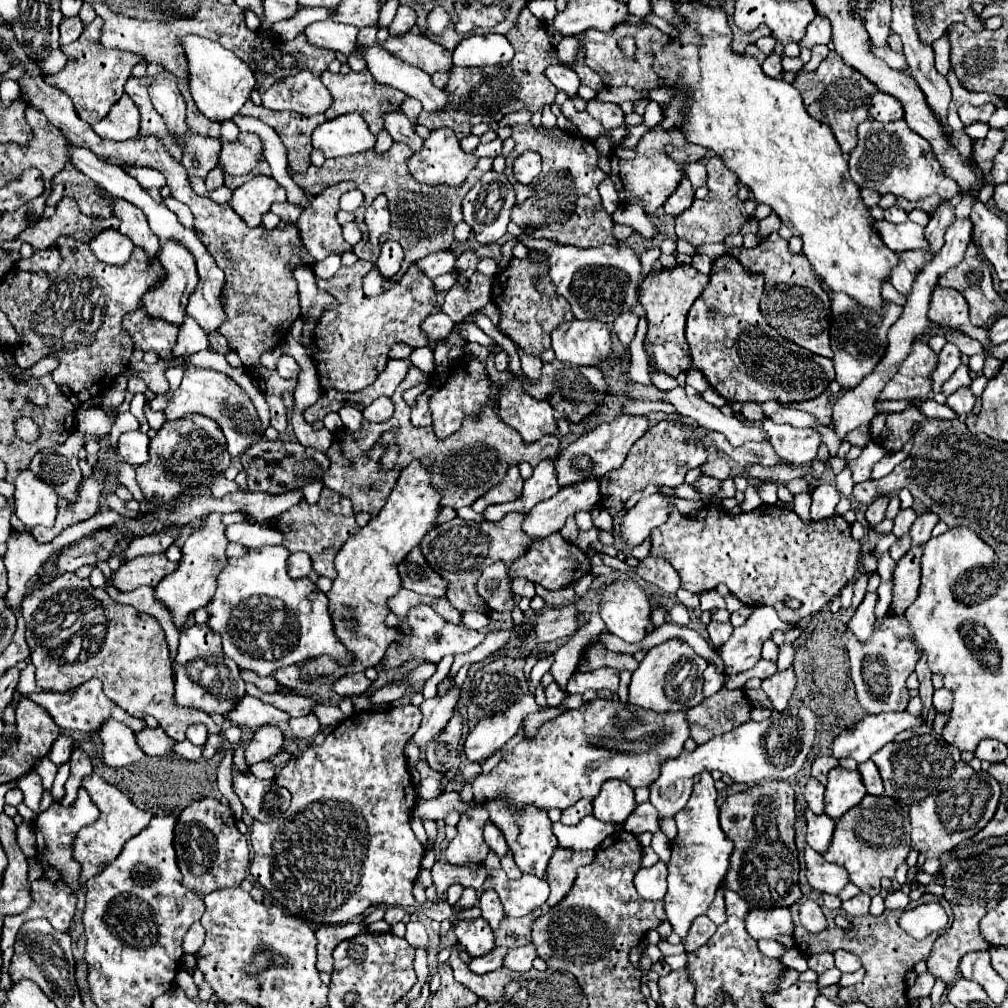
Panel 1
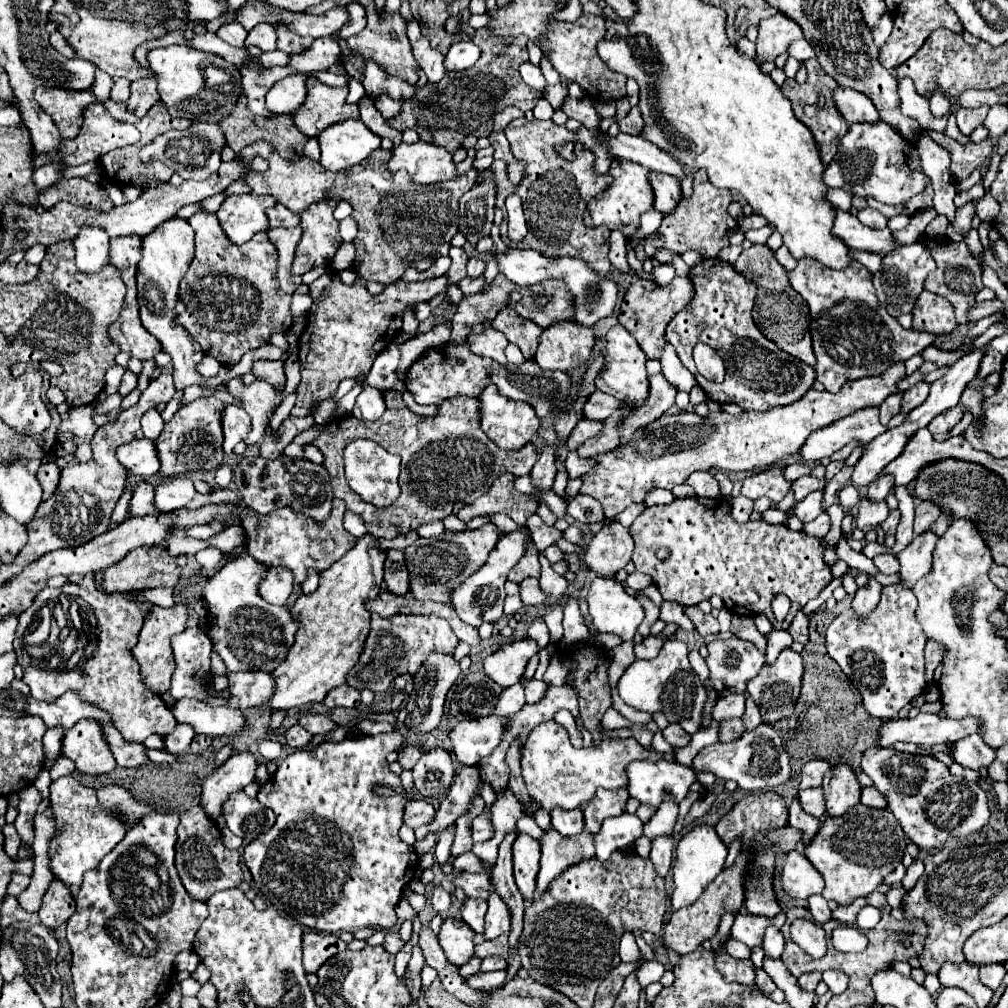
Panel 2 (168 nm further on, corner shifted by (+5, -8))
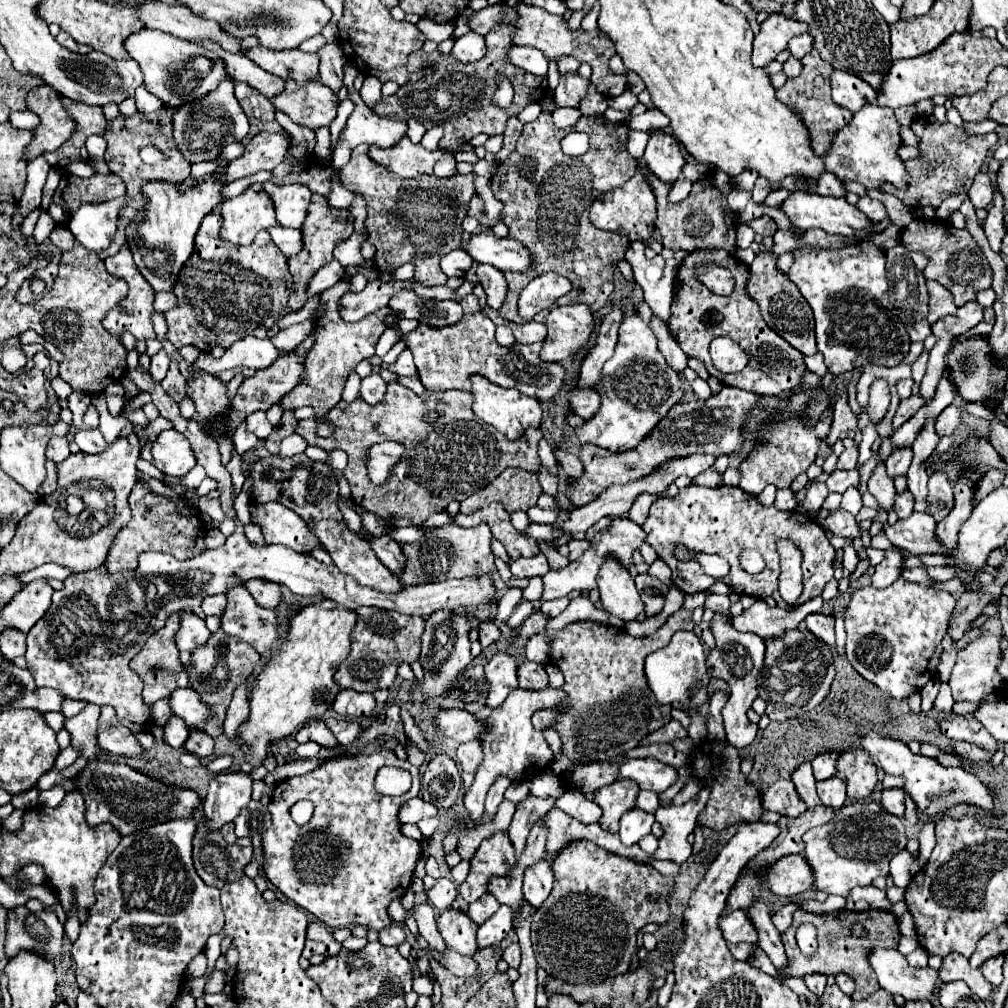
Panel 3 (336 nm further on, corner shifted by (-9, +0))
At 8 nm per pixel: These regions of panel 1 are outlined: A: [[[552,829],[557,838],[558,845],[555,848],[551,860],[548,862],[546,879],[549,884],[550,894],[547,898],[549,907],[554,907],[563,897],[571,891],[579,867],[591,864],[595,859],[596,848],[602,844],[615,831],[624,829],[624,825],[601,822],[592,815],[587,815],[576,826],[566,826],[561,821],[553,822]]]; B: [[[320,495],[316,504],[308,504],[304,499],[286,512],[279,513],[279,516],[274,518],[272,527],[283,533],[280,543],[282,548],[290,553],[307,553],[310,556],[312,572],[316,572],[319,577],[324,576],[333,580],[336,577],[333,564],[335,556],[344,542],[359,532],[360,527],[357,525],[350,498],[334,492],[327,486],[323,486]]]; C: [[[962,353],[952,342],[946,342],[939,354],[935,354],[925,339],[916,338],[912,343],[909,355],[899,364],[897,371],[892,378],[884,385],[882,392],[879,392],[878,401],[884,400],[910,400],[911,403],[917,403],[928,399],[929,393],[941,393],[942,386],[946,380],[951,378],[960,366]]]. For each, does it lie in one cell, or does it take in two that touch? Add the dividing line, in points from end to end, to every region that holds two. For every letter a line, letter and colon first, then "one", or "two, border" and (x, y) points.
A: two, border (557, 845), (571, 847), (575, 850), (593, 849), (595, 851)
B: one
C: two, border (938, 355), (937, 365), (929, 375), (932, 392)

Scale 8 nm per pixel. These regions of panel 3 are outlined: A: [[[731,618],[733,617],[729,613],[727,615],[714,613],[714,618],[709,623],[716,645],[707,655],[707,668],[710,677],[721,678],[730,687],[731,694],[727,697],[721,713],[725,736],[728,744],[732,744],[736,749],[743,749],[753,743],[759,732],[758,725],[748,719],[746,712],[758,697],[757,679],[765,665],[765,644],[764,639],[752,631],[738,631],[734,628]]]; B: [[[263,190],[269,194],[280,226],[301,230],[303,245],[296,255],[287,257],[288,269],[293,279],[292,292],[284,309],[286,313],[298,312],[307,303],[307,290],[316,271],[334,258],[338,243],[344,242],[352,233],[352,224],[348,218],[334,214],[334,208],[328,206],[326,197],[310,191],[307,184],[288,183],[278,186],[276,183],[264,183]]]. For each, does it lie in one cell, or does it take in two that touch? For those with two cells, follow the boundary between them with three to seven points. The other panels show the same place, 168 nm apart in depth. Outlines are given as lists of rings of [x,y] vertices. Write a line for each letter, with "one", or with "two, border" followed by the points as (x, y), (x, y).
A: one
B: two, border (313, 193), (310, 197), (303, 223), (298, 228)

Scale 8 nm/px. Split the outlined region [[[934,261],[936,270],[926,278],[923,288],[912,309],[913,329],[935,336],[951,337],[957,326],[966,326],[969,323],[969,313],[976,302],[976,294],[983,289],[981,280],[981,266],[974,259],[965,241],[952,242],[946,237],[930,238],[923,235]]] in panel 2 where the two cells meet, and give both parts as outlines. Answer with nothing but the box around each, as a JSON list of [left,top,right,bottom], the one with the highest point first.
[[920,235,983,326],[911,290,957,337]]

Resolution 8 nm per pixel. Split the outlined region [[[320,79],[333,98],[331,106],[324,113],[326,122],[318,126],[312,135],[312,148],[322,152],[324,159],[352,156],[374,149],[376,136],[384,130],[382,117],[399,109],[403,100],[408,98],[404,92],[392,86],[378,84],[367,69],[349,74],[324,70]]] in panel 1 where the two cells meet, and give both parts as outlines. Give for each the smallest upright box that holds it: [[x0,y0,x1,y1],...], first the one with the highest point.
[[320,69,408,136],[312,113,376,159]]

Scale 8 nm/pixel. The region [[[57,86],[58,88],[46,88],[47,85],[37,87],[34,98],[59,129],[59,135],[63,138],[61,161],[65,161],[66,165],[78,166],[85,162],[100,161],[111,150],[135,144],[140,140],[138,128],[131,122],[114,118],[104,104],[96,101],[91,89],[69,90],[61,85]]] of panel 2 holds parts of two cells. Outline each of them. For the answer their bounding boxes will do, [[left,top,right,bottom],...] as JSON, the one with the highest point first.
[[34,85,96,139],[61,102,140,166]]

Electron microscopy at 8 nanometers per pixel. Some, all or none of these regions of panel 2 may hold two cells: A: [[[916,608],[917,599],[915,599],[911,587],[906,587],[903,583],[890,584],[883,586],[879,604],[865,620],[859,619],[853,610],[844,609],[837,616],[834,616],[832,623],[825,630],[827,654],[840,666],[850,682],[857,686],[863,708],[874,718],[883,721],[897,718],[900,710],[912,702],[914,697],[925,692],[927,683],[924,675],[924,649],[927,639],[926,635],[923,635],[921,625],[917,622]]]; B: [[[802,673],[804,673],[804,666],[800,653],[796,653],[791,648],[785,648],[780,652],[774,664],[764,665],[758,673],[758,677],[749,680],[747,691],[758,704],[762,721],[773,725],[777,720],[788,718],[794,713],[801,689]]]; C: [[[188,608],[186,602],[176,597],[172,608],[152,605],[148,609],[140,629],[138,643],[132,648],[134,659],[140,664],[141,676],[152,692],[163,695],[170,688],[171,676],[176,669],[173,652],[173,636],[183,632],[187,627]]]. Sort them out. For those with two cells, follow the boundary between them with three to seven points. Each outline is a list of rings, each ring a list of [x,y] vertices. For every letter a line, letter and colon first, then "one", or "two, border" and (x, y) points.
A: one
B: one
C: one

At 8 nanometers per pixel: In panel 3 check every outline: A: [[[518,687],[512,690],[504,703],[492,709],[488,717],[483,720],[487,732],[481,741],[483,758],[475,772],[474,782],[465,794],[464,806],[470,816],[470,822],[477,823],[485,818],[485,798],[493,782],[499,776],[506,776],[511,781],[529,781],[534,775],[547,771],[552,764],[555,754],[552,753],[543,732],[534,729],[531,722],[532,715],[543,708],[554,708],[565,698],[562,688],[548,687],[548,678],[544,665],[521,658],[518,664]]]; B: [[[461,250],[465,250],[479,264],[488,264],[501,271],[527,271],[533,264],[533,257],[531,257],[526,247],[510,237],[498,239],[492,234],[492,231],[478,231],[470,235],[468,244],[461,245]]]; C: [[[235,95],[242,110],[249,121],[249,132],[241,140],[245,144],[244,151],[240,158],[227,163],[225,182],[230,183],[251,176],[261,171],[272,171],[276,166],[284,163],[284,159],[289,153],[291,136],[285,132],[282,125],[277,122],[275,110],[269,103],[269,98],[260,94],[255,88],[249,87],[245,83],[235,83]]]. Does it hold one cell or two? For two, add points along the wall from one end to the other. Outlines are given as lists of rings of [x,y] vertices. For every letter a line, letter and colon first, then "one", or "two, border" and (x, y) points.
A: two, border (518, 687), (531, 690), (547, 687)
B: one
C: two, border (287, 134), (262, 131), (246, 145)

